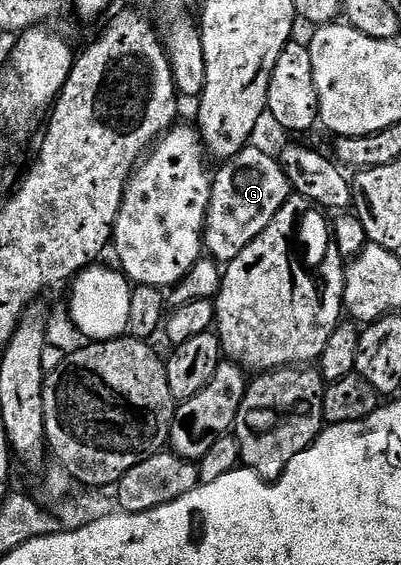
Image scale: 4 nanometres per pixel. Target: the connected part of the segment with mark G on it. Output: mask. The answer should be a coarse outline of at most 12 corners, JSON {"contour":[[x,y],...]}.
{"contour":[[256,145],[220,164],[203,247],[228,265],[291,197]]}

